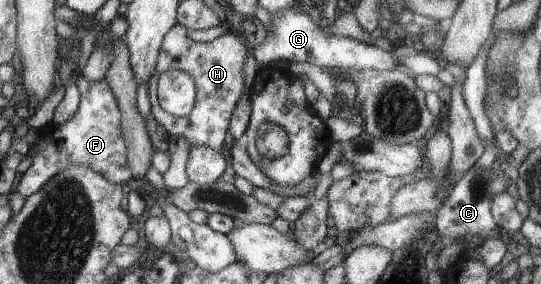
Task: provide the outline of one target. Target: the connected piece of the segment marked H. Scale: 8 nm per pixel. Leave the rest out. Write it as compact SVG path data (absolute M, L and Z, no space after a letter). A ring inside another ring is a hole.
M175 24L164 36L159 48L156 64L151 72L150 78L148 79L145 87L147 97L150 103L150 113L154 117L155 121L164 127L164 131L168 135L183 135L190 146L207 146L213 148L215 151L220 151L221 144L223 143L223 136L225 131L228 129L228 123L230 120L231 112L239 99L239 96L245 91L243 89L243 64L247 55L245 46L241 43L241 38L237 33L230 29L226 29L225 33L216 37L210 42L197 42L187 39L185 35L185 28L182 25ZM165 70L179 70L188 73L193 78L195 86L195 97L194 104L192 105L191 111L186 116L175 117L170 113L165 113L158 104L156 96L156 85L158 84L158 77L160 73Z

